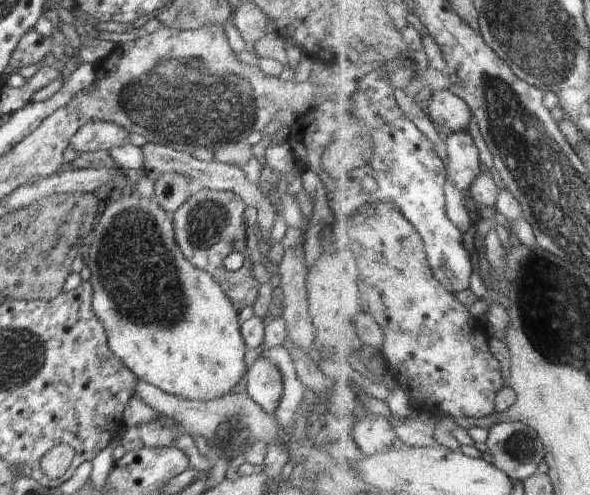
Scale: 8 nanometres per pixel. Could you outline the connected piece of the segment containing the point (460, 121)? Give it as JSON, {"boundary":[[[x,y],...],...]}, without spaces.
{"boundary":[[[450,88],[434,91],[427,111],[439,127],[448,132],[468,130],[475,121],[471,106]]]}

